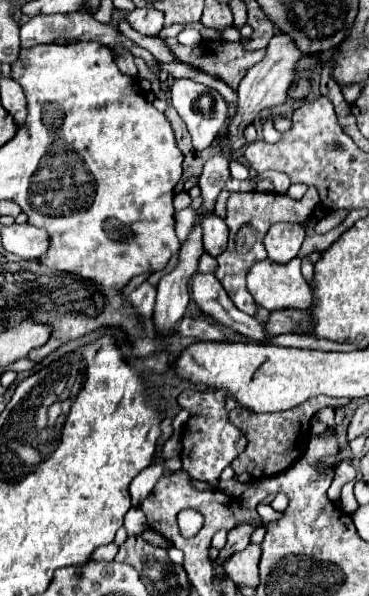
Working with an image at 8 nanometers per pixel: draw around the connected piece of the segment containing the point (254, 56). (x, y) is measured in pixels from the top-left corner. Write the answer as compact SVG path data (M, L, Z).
M201 41L199 45L171 45L171 53L177 61L187 63L207 75L213 75L237 91L239 81L245 77L247 69L263 59L261 51L245 51L241 41Z

